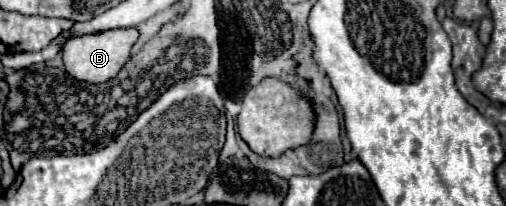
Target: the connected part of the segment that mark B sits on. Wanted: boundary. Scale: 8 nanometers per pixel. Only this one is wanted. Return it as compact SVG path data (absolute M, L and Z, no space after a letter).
M123 28L123 30L107 30L101 34L69 38L61 48L67 74L77 78L79 82L89 82L89 84L103 84L115 78L123 68L123 64L129 60L129 52L137 36L139 32L135 28Z

